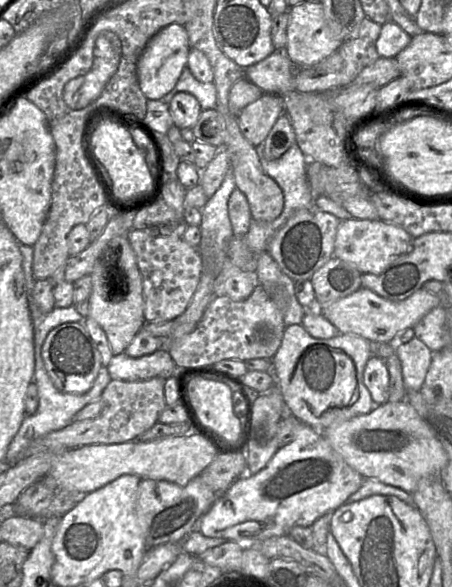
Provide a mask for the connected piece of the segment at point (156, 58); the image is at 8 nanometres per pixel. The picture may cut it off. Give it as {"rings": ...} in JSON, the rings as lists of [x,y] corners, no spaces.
{"rings":[[[177,23],[163,27],[150,39],[137,61],[136,70],[139,87],[147,99],[160,100],[174,88],[187,67],[190,48],[185,27]]]}

